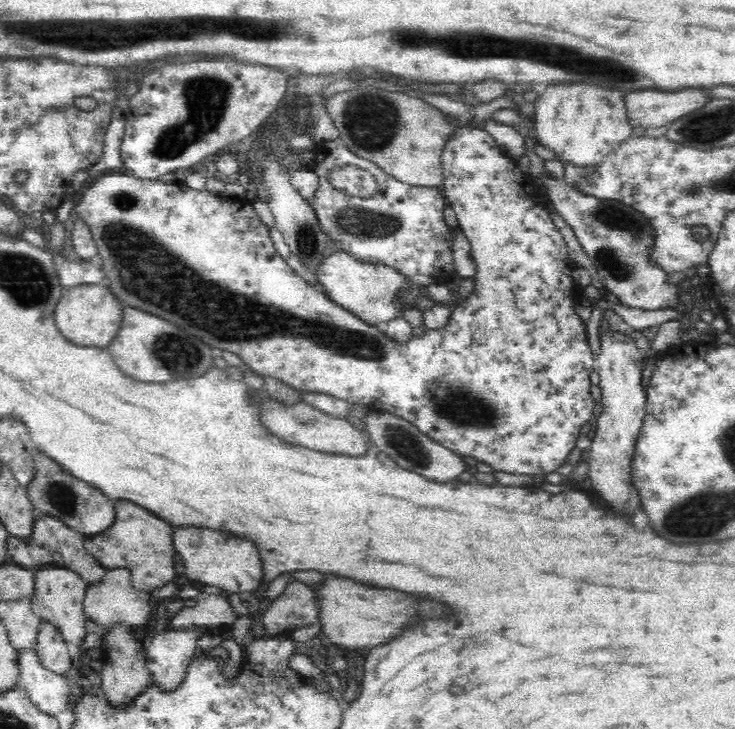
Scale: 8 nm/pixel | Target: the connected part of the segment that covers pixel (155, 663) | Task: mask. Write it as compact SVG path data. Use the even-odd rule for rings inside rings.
M202 632L157 634L145 653L149 683L160 694L172 694L182 688L188 668L199 654L196 642Z

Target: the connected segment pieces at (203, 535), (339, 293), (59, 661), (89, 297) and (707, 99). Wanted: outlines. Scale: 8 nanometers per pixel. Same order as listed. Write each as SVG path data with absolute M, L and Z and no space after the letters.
M176 528L174 548L182 557L185 573L196 583L214 586L223 590L228 596L240 592L253 592L260 584L261 566L257 558L257 550L252 550L246 542L232 542L232 537L223 532L211 530L181 530Z
M343 252L328 256L316 270L319 286L344 309L371 325L384 324L402 316L409 308L408 294L416 285L410 282L408 275L388 265L374 265L358 262Z
M41 624L33 653L41 668L60 676L66 676L72 662L67 653L67 646L61 641L55 630L56 628L53 626Z
M80 285L63 292L58 302L54 321L56 329L70 344L106 348L118 334L122 320L122 305L109 293L107 288L98 285Z
M645 88L627 93L625 96L625 106L629 123L632 127L642 125L646 127L659 127L674 122L677 118L692 114L706 104L710 104L716 98L714 91L710 88L679 88L672 90L660 90Z

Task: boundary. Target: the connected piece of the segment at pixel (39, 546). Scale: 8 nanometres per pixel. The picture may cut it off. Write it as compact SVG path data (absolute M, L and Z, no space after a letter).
M42 516L34 526L34 536L30 542L20 542L17 538L8 538L8 560L24 570L42 571L46 568L68 570L75 573L89 586L100 585L107 569L102 568L94 557L84 548L85 537L65 528L61 522L48 516Z

